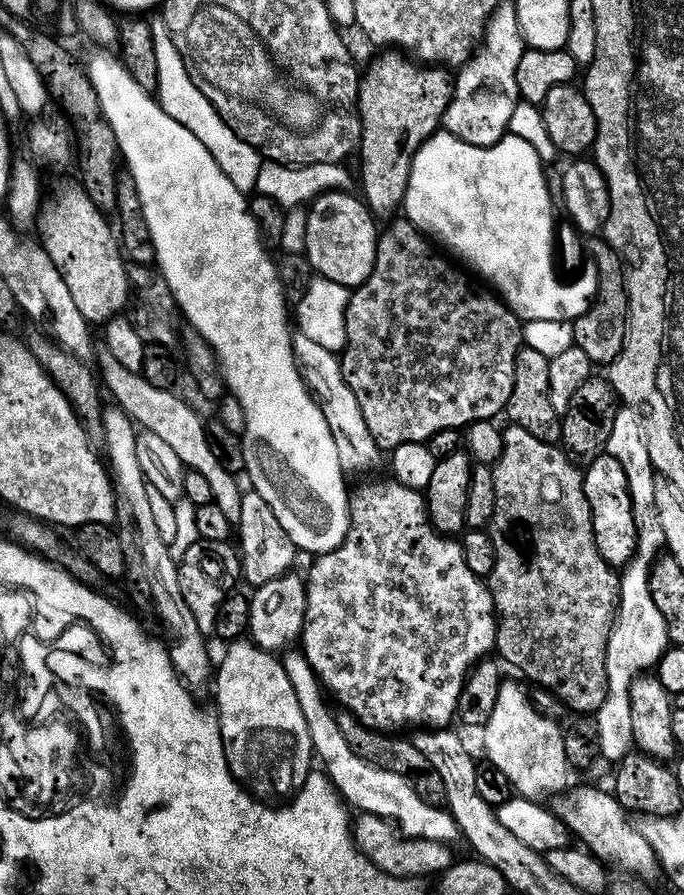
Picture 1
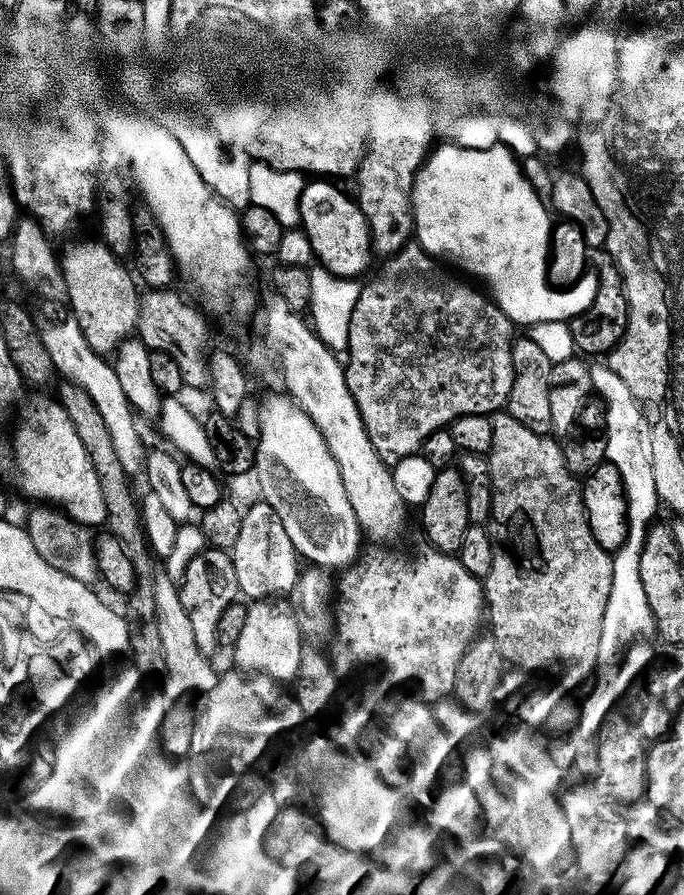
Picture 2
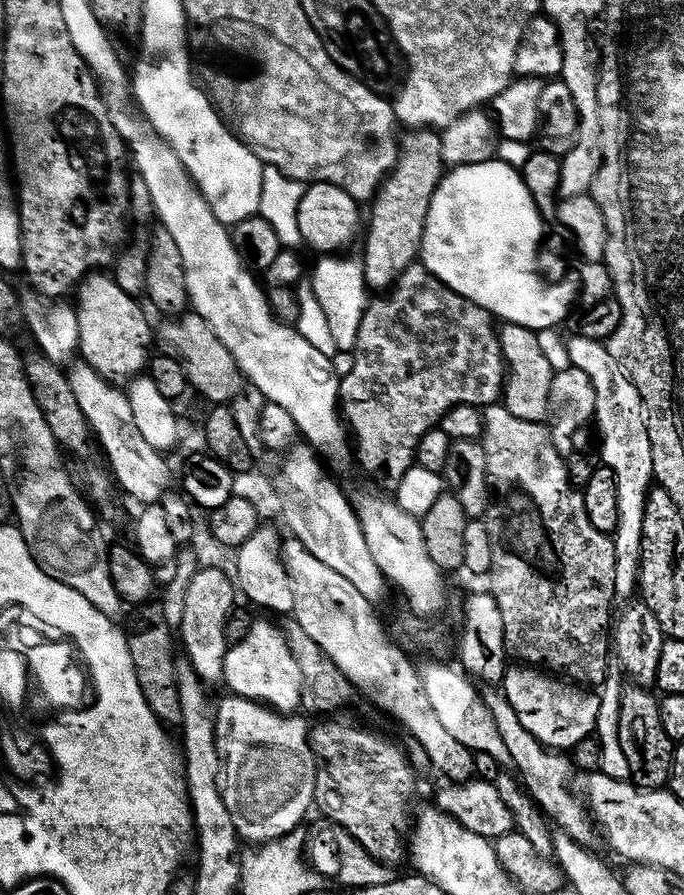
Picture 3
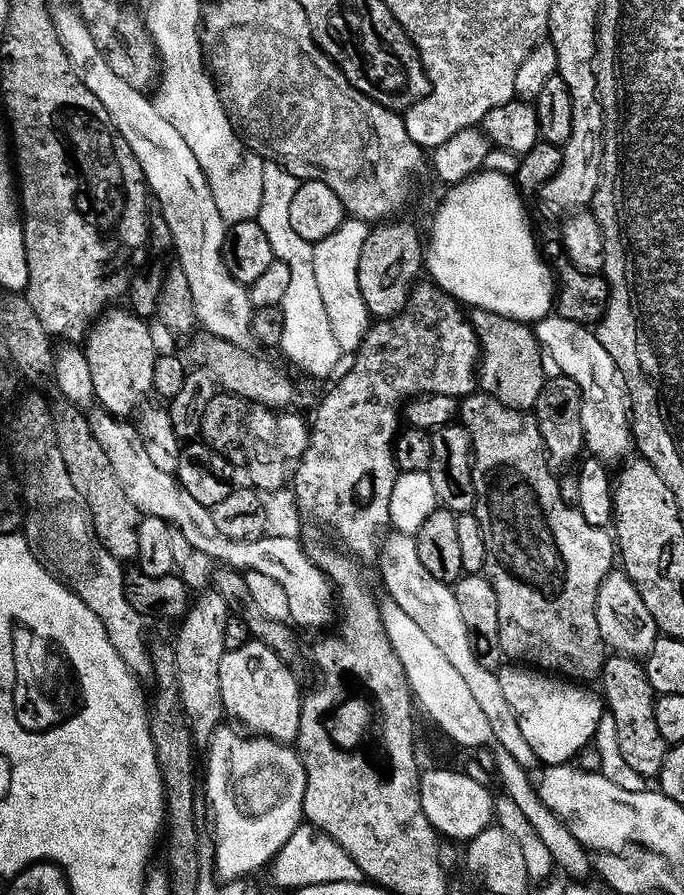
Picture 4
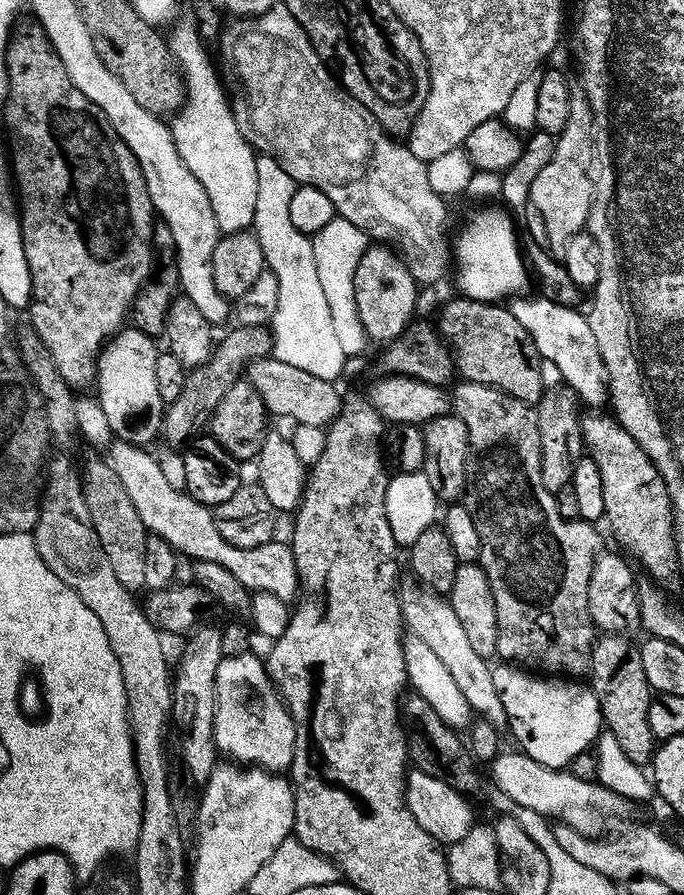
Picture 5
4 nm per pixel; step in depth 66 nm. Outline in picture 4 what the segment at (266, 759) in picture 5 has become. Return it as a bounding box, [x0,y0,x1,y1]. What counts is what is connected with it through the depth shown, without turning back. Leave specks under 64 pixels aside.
[218,638,302,743]

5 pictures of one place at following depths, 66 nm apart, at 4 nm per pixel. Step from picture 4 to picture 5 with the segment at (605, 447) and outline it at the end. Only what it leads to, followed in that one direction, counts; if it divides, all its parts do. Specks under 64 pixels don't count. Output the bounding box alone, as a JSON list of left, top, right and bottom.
[510,298,609,406]

